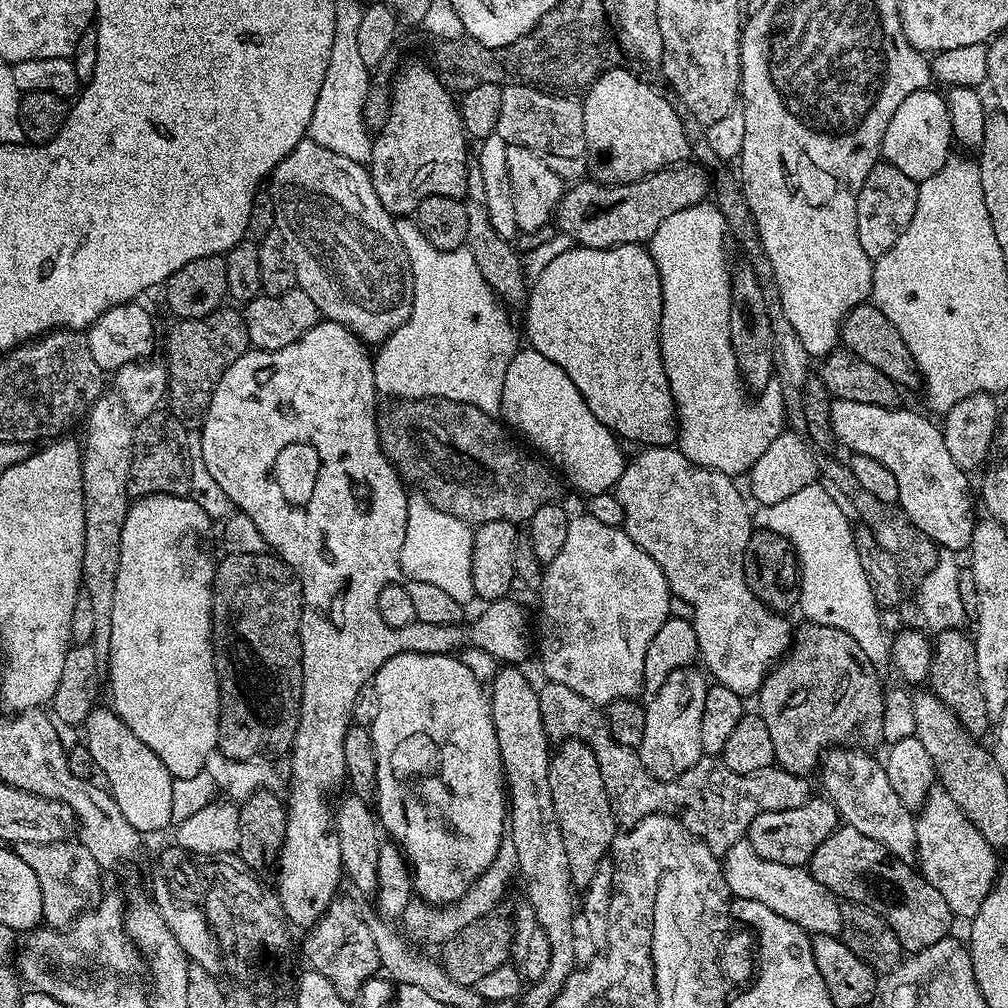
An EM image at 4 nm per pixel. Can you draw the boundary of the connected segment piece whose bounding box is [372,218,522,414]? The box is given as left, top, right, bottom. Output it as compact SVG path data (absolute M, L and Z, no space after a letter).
M412 218L397 219L395 226L398 242L410 258L414 302L407 322L387 336L379 345L380 353L375 353L372 369L377 393L397 401L433 396L499 413L502 378L522 344L508 317L509 309L482 278L482 270L466 246L454 250L430 246Z

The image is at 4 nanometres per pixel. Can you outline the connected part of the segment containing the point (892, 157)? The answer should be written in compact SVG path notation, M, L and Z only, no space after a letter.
M931 87L918 90L898 105L898 110L894 110L890 118L890 126L886 126L880 147L887 163L898 166L906 178L917 182L930 178L930 174L938 174L954 147L947 102L941 93L932 91Z

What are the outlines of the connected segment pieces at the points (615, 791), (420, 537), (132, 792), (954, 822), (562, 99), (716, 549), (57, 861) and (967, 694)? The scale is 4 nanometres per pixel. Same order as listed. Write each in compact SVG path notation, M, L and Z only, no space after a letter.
M551 682L545 685L545 688L539 689L539 696L542 722L545 724L545 732L549 741L581 740L594 752L598 766L601 767L610 808L617 825L631 826L637 824L644 816L661 814L675 816L715 856L723 858L730 850L730 846L745 839L750 822L754 822L758 814L766 814L770 810L794 810L803 806L807 800L813 799L814 792L808 785L810 782L808 776L796 776L793 772L787 772L786 769L779 766L773 766L754 774L734 774L720 758L701 758L694 766L690 766L690 770L686 770L675 780L660 780L646 770L646 766L640 761L640 753L637 749L627 748L614 742L614 734L610 734L610 726L606 722L603 711L594 702L582 698L582 694L574 694L570 686Z
M419 490L413 491L408 497L408 509L406 510L406 542L402 542L400 551L401 573L408 580L428 582L438 586L439 589L443 589L443 593L450 594L463 606L467 605L468 599L476 596L472 581L472 534L473 529L467 522L438 510L438 506L431 504Z
M97 706L82 725L84 743L94 758L97 771L105 776L105 783L130 826L148 836L173 823L173 782L166 764L109 707Z
M933 786L916 816L916 858L920 875L946 898L953 917L971 918L978 914L996 880L996 856L986 838L978 834L974 822L958 810L958 802L950 798L945 788Z
M509 84L502 91L502 110L498 110L495 131L508 145L526 146L526 150L538 154L565 182L579 182L589 171L584 105L571 95L553 94L530 84Z
M644 446L641 447L639 451L640 453L638 453L633 460L631 457L631 459L625 463L624 473L614 489L618 502L622 502L622 510L624 511L623 530L626 534L630 534L630 538L634 543L638 546L642 546L642 550L646 550L646 554L650 554L650 558L654 558L654 562L658 562L662 574L666 574L666 582L668 583L672 595L685 599L686 602L693 607L693 618L691 622L694 626L694 634L698 638L699 659L702 661L702 664L704 660L705 665L703 664L703 667L706 669L707 675L711 677L715 683L734 690L734 694L745 698L755 697L760 691L762 682L768 677L769 672L776 667L781 657L792 647L794 624L791 624L791 622L787 620L789 618L787 615L776 612L772 608L767 608L767 606L752 593L744 577L744 547L748 544L750 525L753 523L753 513L750 511L750 508L748 510L749 501L746 499L743 491L740 493L739 490L736 489L737 481L733 479L733 477L722 474L721 472L715 472L713 468L703 468L697 464L690 463L689 460L680 453L679 447Z
M21 844L18 851L22 862L26 862L26 866L30 866L34 874L38 874L38 886L42 886L42 914L45 925L63 930L81 912L91 908L100 899L102 869L94 854L90 854L90 850L86 850L84 844Z
M959 628L935 633L926 684L939 700L950 706L950 710L959 718L967 732L980 738L988 726L990 728L990 717L986 710L986 701L982 698L982 686L978 686L978 662L974 662L974 639L966 633L967 631Z

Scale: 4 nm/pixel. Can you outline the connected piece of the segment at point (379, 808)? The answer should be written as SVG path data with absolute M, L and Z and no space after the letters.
M398 652L385 661L374 677L378 694L378 716L370 725L372 745L376 747L376 791L374 811L378 824L397 840L403 859L407 860L412 873L414 892L419 899L433 906L445 906L462 900L480 875L494 862L495 856L506 841L506 821L509 819L509 799L506 795L503 762L500 760L498 738L495 736L494 718L489 704L489 693L485 685L455 655L430 654L419 652Z

